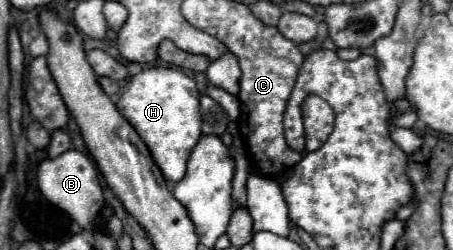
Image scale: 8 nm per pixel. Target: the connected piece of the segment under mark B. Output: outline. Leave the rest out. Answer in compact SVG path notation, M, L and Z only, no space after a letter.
M66 150L64 154L60 154L56 158L48 158L48 160L40 162L38 188L50 204L54 204L60 210L64 210L66 214L70 214L82 228L96 230L94 222L96 222L96 216L100 214L100 210L104 208L104 196L102 196L96 168L82 152Z

